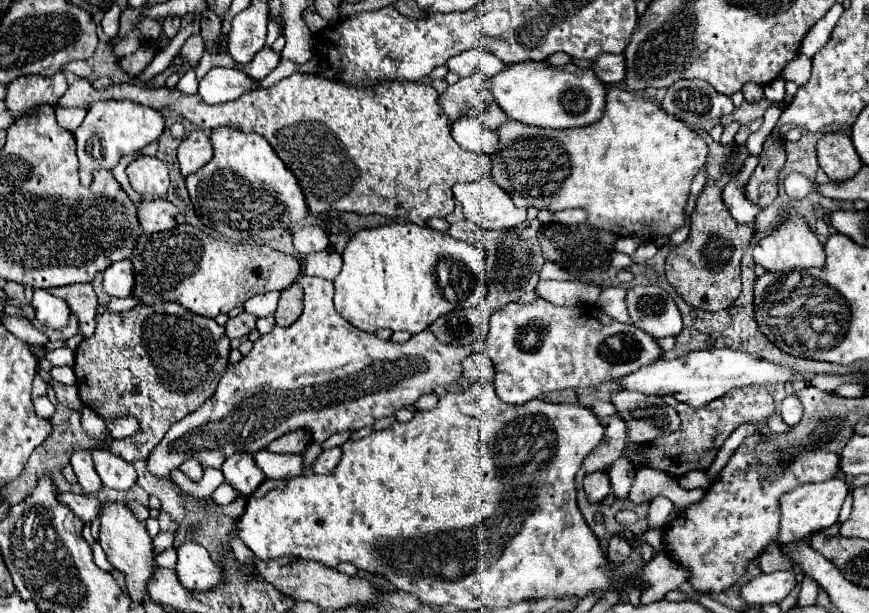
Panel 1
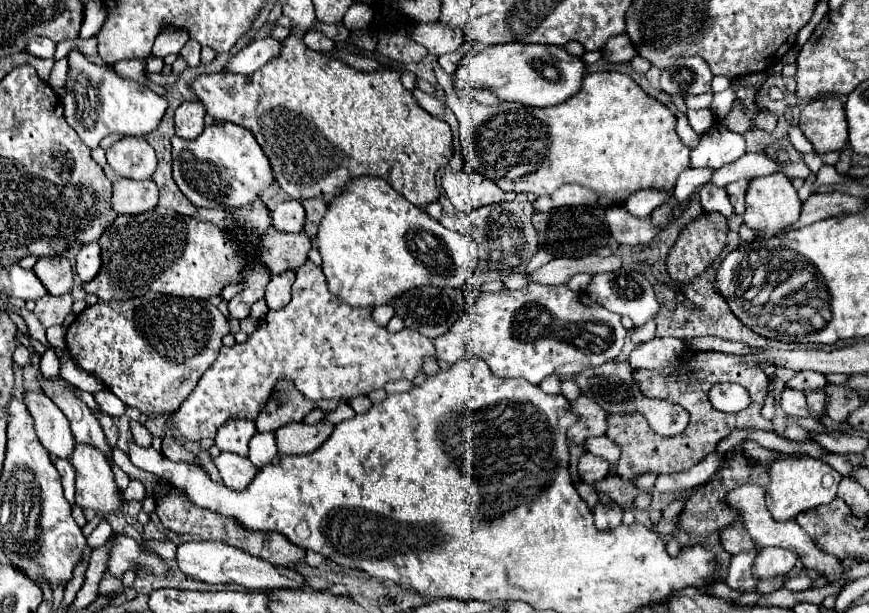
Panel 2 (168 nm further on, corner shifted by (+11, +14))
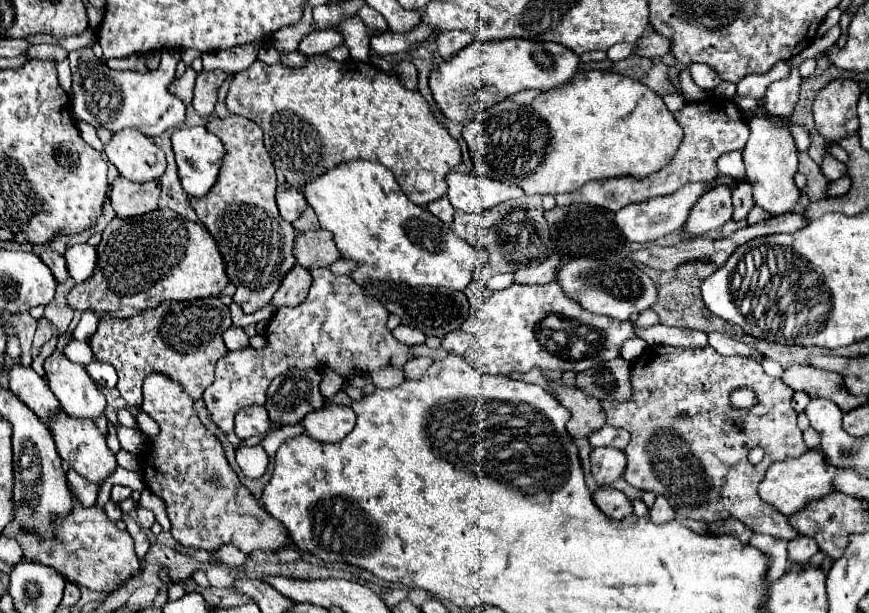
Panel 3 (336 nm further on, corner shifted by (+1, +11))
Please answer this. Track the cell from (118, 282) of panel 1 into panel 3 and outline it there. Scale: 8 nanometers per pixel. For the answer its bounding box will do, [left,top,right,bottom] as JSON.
[63,243,97,283]

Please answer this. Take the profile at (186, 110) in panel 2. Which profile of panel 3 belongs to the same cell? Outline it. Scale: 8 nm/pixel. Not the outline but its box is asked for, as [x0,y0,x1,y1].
[193,69,231,117]

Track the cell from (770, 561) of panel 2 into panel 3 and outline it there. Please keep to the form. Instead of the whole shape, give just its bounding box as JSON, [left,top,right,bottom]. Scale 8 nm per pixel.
[789,535,819,563]

